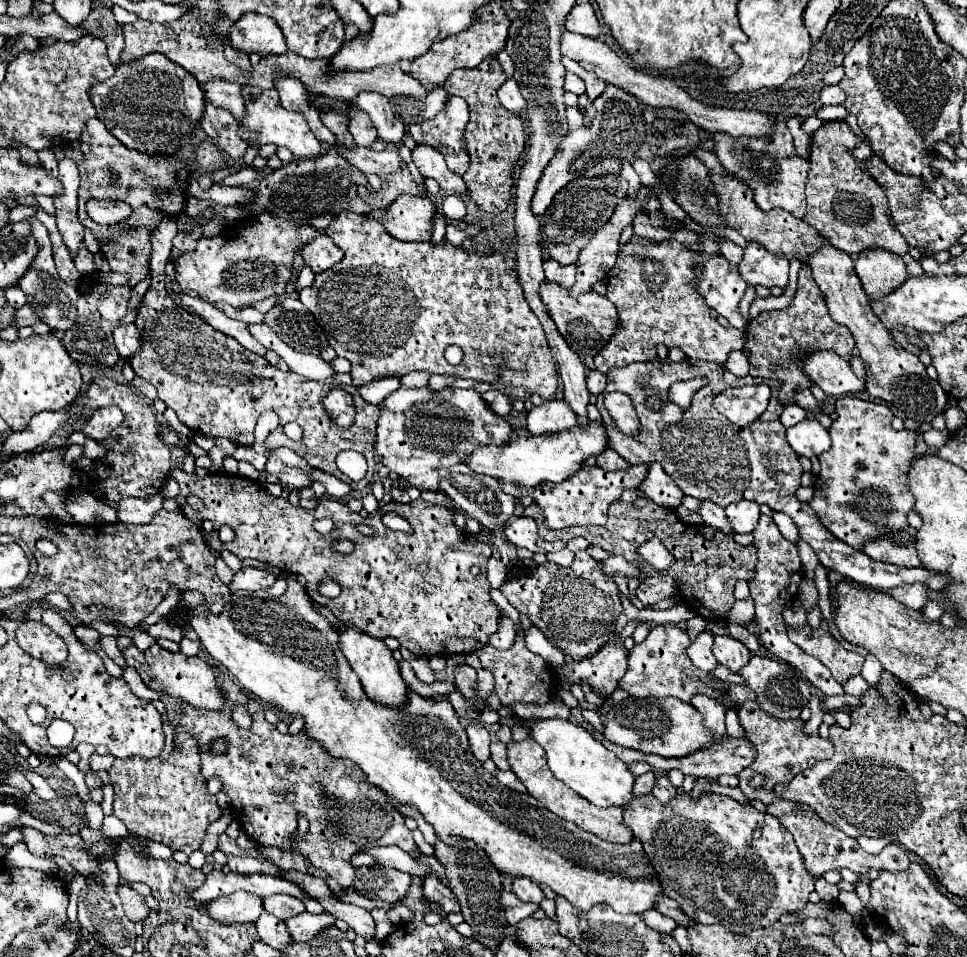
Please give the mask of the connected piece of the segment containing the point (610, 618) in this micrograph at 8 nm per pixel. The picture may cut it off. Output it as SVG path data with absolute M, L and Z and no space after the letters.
M579 551L569 567L557 567L547 561L535 567L535 571L517 569L499 589L557 649L571 655L575 661L583 661L603 647L607 637L615 633L615 619L621 613L615 581L601 571L601 561L589 557L587 551Z

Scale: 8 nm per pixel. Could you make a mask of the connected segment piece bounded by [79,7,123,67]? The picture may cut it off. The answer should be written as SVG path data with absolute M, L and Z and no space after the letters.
M95 7L91 11L89 19L85 19L79 27L85 29L87 35L95 35L95 37L103 39L107 43L109 61L113 63L113 67L119 67L121 65L123 35L121 35L121 27L115 21L113 11L109 11L109 7Z

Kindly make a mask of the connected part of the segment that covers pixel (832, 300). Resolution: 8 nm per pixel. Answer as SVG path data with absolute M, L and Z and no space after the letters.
M825 241L825 245L819 251L815 251L807 259L807 263L813 269L815 283L825 295L833 321L849 327L849 331L855 337L859 357L863 359L865 367L869 367L869 395L883 399L889 405L897 403L897 409L903 411L907 419L913 419L919 423L931 423L937 413L945 411L947 393L941 389L937 381L929 379L929 375L925 373L925 365L917 359L917 355L907 353L903 347L899 347L893 341L891 333L885 329L879 317L871 311L867 295L855 273L853 259L845 251L839 251L829 241Z

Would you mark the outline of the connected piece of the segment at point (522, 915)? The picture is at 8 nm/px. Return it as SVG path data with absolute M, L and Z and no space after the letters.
M507 891L501 893L501 903L505 907L505 915L507 915L507 921L511 925L531 917L539 909L537 903L523 903L519 897L515 897L513 893L507 893Z

